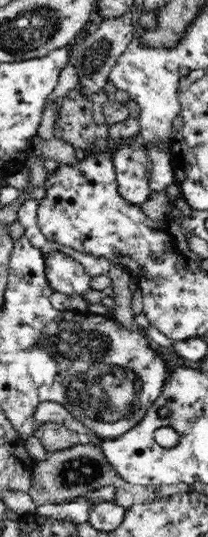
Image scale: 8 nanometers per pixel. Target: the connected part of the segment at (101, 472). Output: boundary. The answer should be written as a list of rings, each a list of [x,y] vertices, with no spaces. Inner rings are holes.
[[[79,443],[47,455],[44,461],[35,463],[31,471],[31,478],[33,478],[33,485],[31,485],[28,494],[36,506],[74,501],[87,492],[107,485],[117,486],[120,483],[120,477],[109,465],[101,447],[93,443]]]

